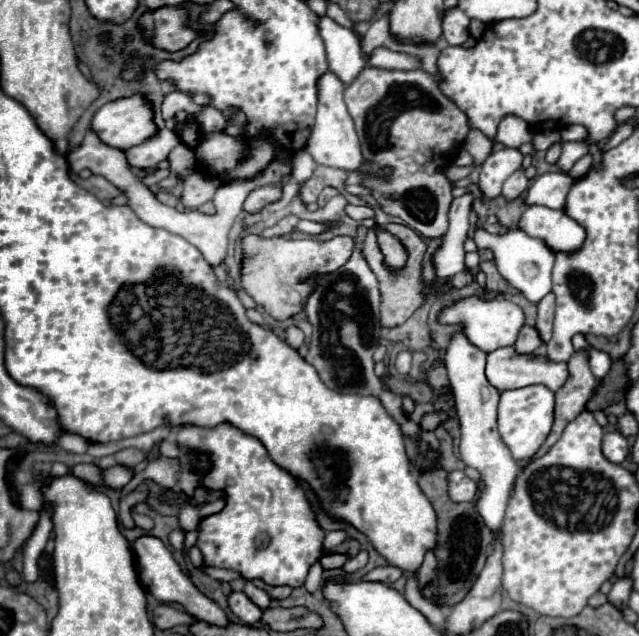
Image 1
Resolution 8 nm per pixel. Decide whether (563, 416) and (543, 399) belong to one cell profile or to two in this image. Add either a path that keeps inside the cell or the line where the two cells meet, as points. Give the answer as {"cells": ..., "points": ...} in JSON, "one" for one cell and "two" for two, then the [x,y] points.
{"cells":"two","points":[[533,459],[538,450],[544,445],[552,429],[555,416],[555,393]]}

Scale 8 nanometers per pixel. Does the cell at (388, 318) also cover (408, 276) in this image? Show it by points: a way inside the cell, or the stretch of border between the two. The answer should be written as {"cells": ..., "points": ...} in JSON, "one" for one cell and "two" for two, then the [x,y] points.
{"cells":"one","points":[[395,298]]}

